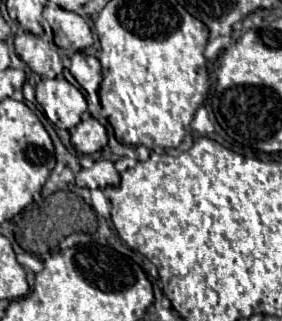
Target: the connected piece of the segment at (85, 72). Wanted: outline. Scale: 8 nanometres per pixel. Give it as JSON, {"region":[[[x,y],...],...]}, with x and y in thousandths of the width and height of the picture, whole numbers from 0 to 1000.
{"region":[[[270,162],[248,199],[248,231],[270,243],[270,255],[305,280],[312,299],[348,293],[348,268],[362,255],[362,212],[340,174],[305,174],[291,162]]]}

